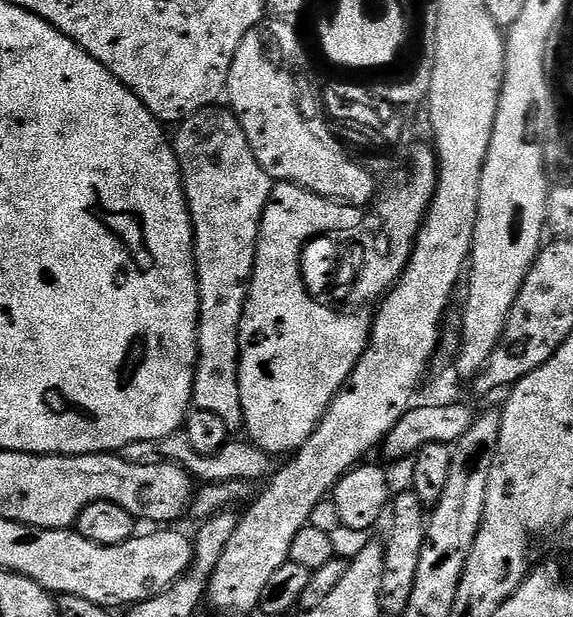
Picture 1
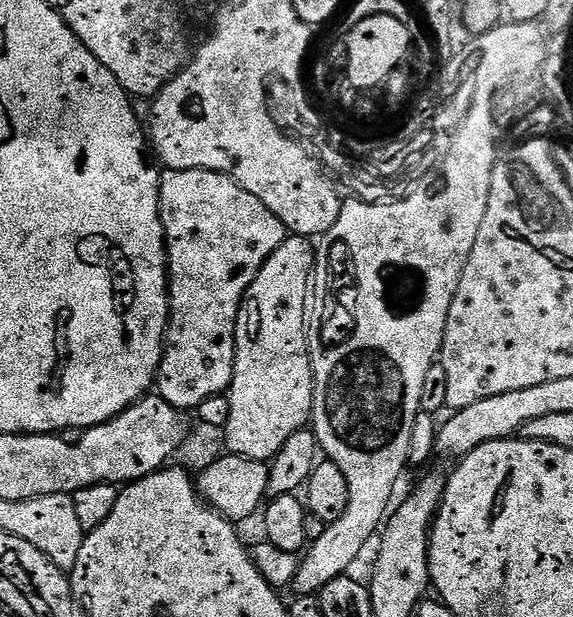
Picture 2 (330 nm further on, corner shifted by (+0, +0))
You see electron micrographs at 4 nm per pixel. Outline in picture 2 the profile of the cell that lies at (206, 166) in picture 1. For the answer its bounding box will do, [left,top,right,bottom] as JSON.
[155,170,290,410]

